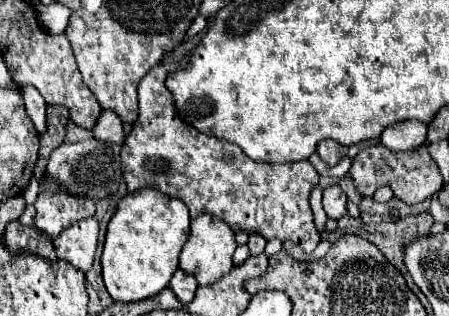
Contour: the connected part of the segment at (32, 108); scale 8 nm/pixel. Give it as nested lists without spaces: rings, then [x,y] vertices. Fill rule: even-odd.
[[[29,85],[23,87],[23,98],[24,104],[27,106],[27,114],[31,116],[35,128],[39,130],[39,134],[45,134],[47,132],[47,104],[43,96],[35,87]]]

